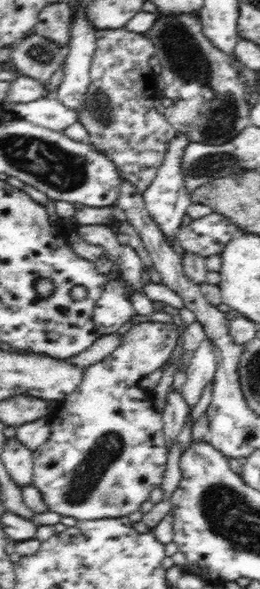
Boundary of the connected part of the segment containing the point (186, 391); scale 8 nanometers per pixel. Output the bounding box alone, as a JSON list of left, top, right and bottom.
[179,339,216,408]

